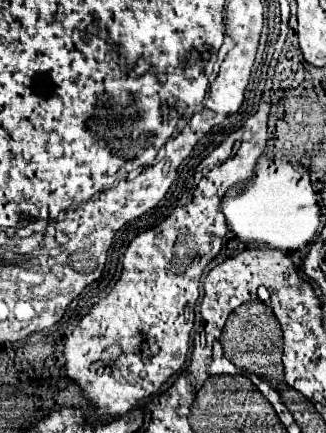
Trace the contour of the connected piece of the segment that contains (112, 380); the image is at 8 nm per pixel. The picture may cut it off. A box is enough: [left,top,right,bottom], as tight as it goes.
[64,101,270,415]

